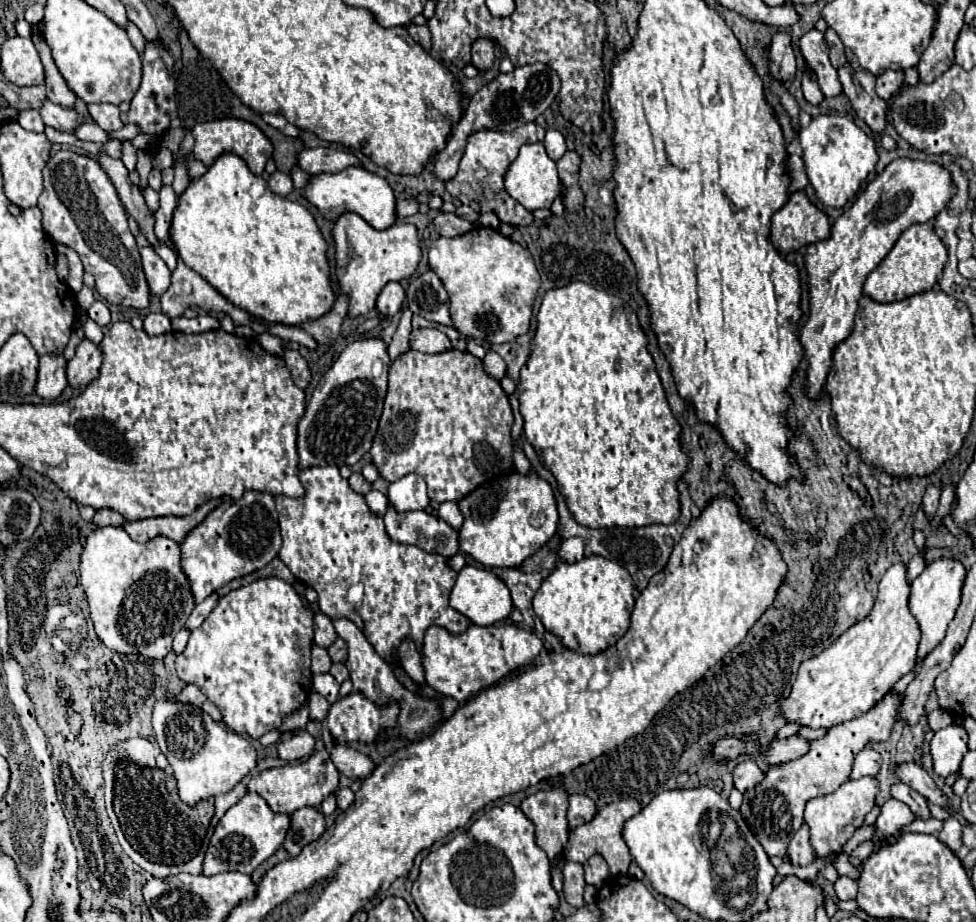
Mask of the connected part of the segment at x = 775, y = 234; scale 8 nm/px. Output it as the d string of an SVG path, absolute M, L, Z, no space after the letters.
M803 190L793 192L785 206L771 218L771 244L787 254L831 236L827 216L817 210Z

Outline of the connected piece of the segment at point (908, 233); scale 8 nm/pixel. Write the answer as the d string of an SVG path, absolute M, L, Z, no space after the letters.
M913 224L899 236L899 240L891 248L891 252L867 276L863 294L873 298L875 302L897 302L897 300L909 298L913 294L927 292L939 280L939 276L945 268L945 262L947 262L947 248L939 240L939 236L933 232L933 226L931 224Z

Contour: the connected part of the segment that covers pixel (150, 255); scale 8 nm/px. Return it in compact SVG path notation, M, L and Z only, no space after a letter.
M141 248L139 252L141 252L141 262L143 262L143 272L147 276L149 292L163 294L171 280L171 272L169 272L167 264L155 254L153 248Z

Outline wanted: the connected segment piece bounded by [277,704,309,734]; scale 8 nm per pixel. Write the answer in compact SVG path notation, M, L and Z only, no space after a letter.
M305 704L305 706L299 708L297 712L289 714L277 730L279 730L281 734L285 734L285 732L291 732L291 730L299 730L299 728L303 728L307 722L309 722L309 714L307 714L307 704Z

